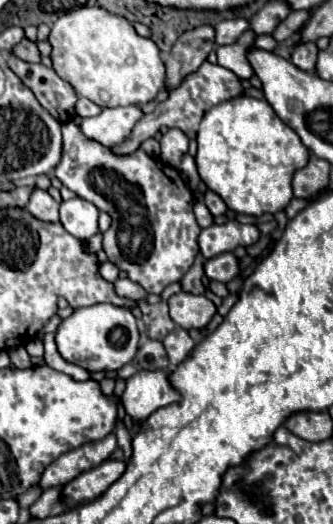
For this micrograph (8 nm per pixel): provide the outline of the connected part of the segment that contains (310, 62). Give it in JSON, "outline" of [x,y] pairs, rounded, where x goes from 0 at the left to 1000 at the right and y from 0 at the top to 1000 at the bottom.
{"outline":[[[940,80],[922,84],[892,84],[880,103],[874,103],[874,118],[910,134],[910,137],[946,137],[946,118],[952,118],[952,88]]]}

